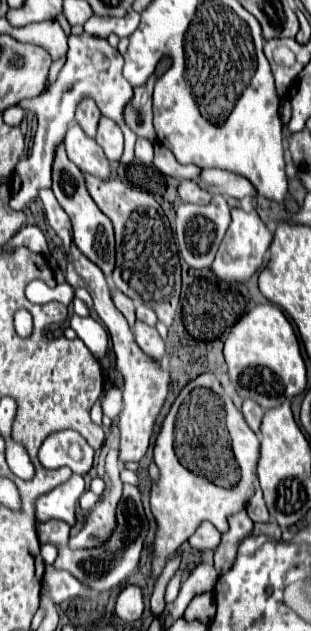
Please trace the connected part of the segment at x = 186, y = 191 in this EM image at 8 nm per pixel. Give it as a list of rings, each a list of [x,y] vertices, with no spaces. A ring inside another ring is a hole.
[[[180,181],[178,195],[184,203],[196,203],[196,205],[208,205],[212,201],[212,195],[200,187],[196,187],[194,181]]]

